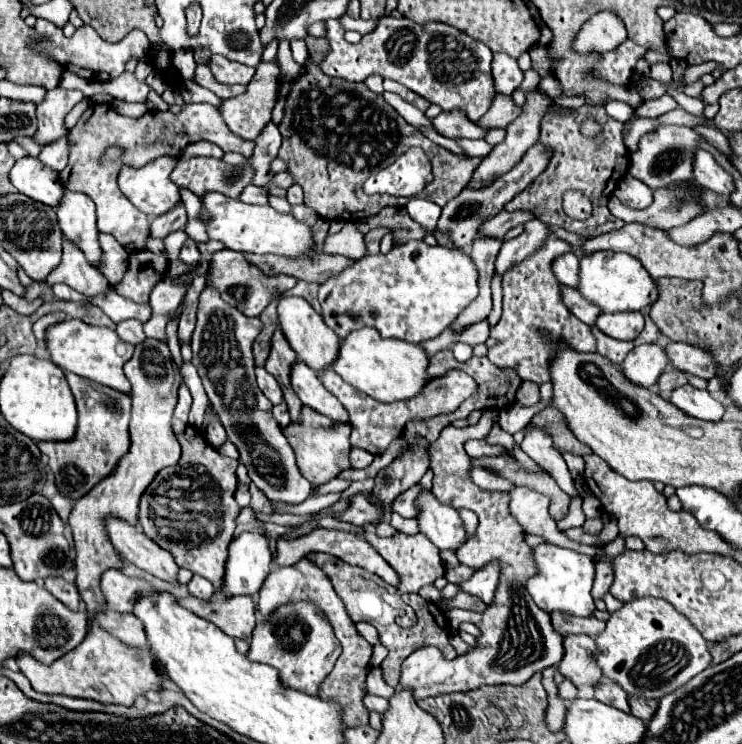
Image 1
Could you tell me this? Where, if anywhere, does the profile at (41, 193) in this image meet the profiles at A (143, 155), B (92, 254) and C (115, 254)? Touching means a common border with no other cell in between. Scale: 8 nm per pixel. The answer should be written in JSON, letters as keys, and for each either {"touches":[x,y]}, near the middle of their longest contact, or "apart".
{"A":{"touches":[60,180]},"B":{"touches":[61,197]},"C":"apart"}

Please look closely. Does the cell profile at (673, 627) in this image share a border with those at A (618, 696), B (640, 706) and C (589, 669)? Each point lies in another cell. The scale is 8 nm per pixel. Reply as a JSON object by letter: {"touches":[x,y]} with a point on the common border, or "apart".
{"A":{"touches":[617,684]},"B":{"touches":[644,697]},"C":{"touches":[595,658]}}

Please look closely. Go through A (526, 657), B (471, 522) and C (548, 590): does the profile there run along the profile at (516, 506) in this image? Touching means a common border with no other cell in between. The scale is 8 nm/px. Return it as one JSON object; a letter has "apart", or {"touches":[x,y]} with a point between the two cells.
{"A":{"touches":[512,514]},"B":"apart","C":{"touches":[572,549]}}

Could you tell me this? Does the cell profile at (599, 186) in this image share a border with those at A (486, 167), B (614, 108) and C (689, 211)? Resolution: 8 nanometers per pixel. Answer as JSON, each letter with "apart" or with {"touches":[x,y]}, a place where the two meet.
{"A":{"touches":[539,128]},"B":{"touches":[610,116]},"C":{"touches":[610,211]}}

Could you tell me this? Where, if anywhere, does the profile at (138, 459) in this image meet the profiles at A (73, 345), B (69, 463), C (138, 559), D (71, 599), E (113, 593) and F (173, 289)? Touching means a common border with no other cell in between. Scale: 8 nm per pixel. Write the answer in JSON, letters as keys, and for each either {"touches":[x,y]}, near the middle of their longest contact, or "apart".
{"A":{"touches":[124,372]},"B":{"touches":[121,457]},"C":{"touches":[107,533]},"D":{"touches":[79,593]},"E":{"touches":[99,581]},"F":{"touches":[157,338]}}

